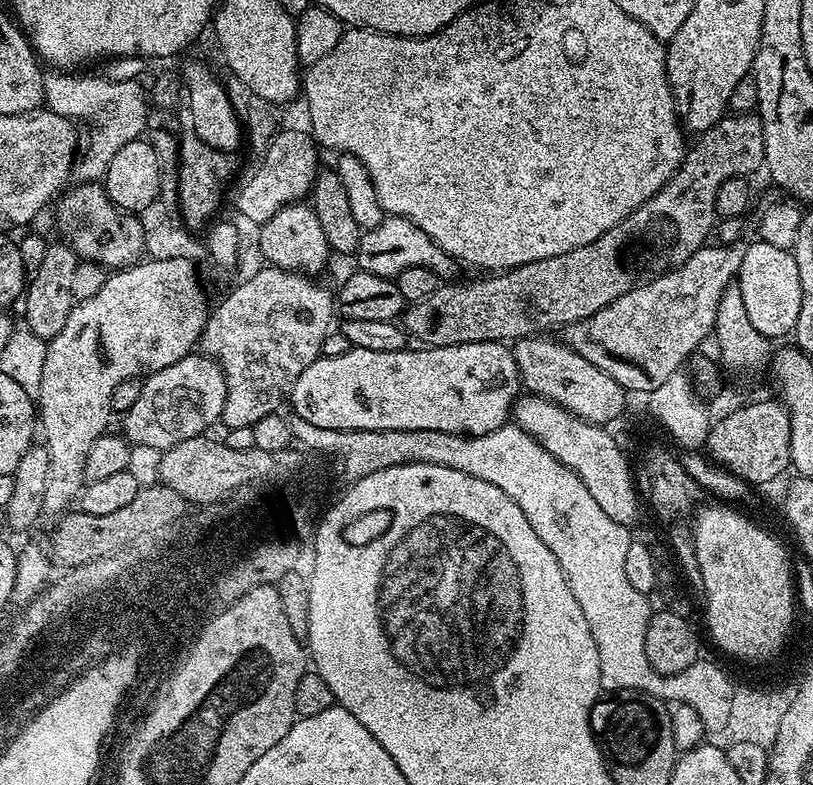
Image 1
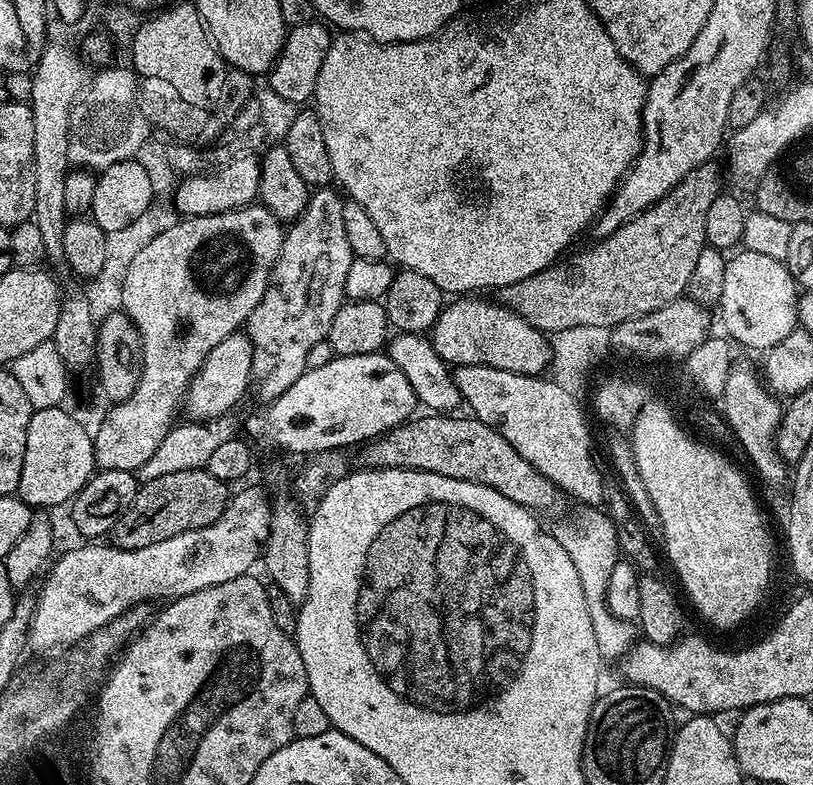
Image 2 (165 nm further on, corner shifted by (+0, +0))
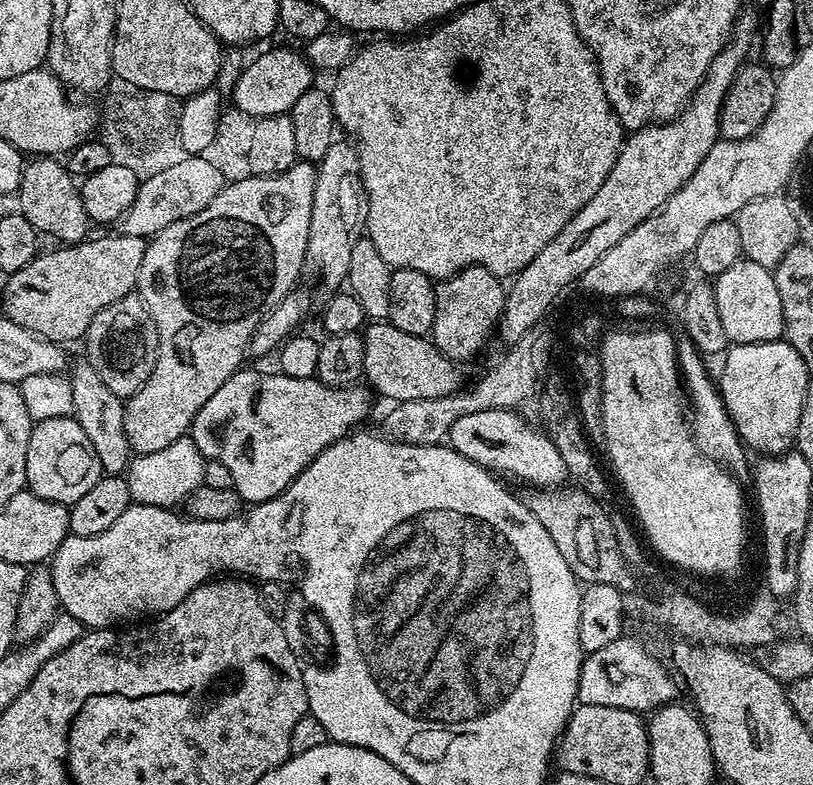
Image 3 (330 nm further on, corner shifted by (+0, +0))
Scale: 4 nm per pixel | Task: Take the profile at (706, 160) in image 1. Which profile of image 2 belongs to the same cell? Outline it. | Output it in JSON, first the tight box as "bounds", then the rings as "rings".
{"bounds":[499,162,722,334],"rings":[[[709,162],[702,165],[701,168],[694,169],[689,176],[682,178],[682,182],[678,182],[678,186],[674,186],[674,190],[670,190],[670,194],[666,194],[666,198],[662,198],[653,208],[648,208],[634,218],[630,218],[630,222],[626,222],[621,228],[614,230],[614,234],[597,239],[593,248],[578,253],[568,265],[564,265],[564,262],[557,262],[530,278],[522,278],[522,282],[499,289],[499,303],[506,308],[514,309],[519,316],[526,318],[526,322],[530,326],[537,328],[538,331],[553,334],[576,326],[600,326],[613,330],[628,320],[636,320],[640,316],[648,316],[652,311],[662,310],[668,303],[683,297],[688,291],[690,274],[694,274],[694,265],[698,263],[698,254],[702,254],[702,250],[706,246],[706,210],[710,210],[710,202],[714,202],[714,198],[721,195],[722,192],[722,188],[720,188],[720,172],[714,165],[715,163]]]}

